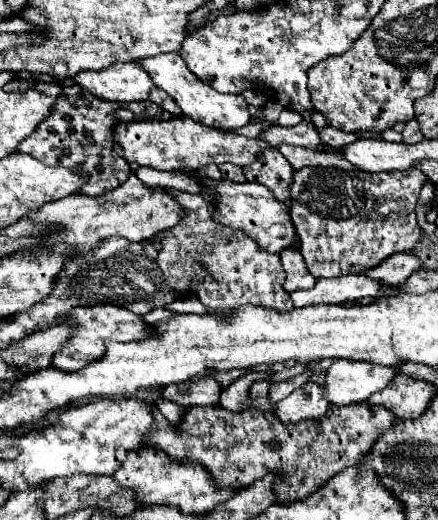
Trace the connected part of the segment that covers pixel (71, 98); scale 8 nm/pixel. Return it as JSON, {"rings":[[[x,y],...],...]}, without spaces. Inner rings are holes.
{"rings":[[[72,84],[66,86],[64,92],[58,96],[54,110],[48,120],[44,120],[32,136],[22,140],[18,152],[32,154],[46,164],[62,164],[62,166],[78,166],[82,168],[90,180],[80,190],[82,194],[102,194],[118,184],[126,182],[130,176],[129,163],[114,150],[114,128],[120,120],[170,120],[172,116],[166,110],[156,110],[150,100],[134,102],[134,104],[110,104],[110,100],[98,100],[92,92],[86,92],[82,86]]]}

